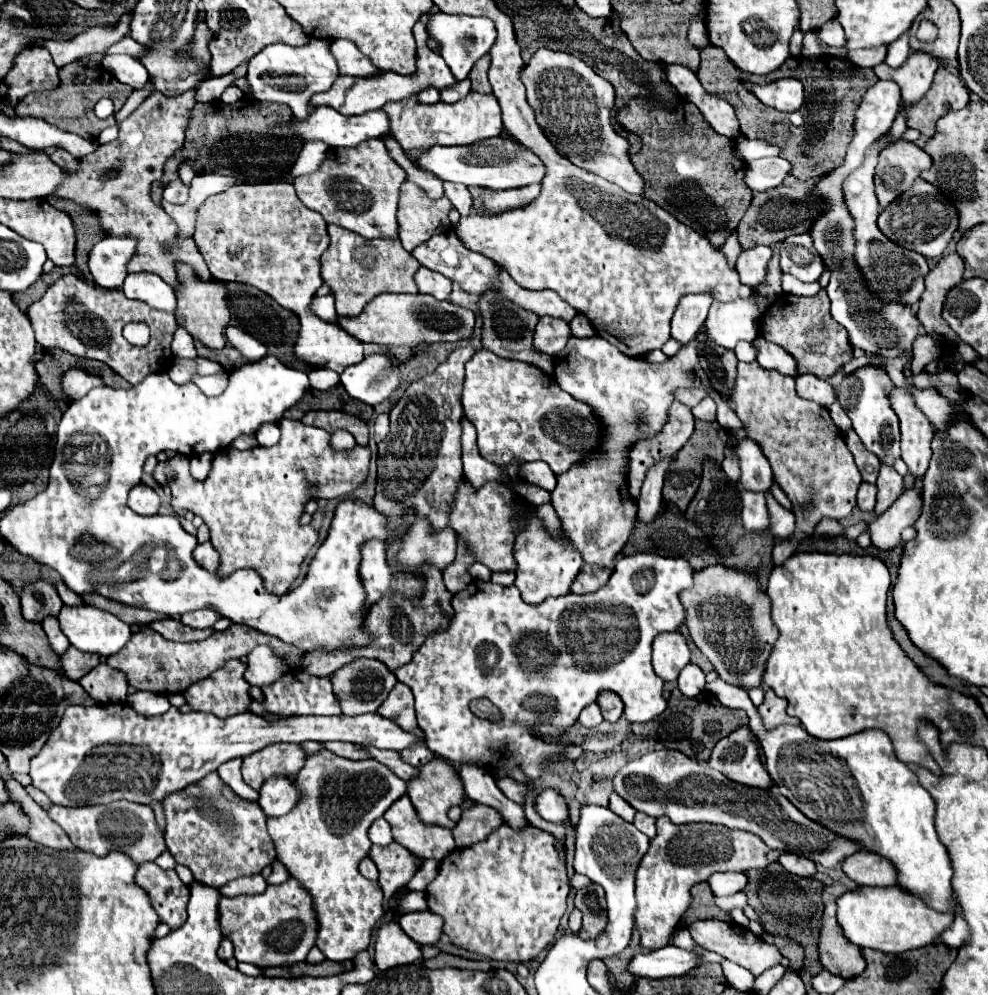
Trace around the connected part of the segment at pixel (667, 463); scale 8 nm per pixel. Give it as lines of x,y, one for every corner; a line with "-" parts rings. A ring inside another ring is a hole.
662,458
658,460
648,472
646,472
646,478
644,478
644,484
642,484
642,492
638,496
638,518
642,522
652,522
658,508
660,508
660,502
662,502
662,482
664,482
664,474
666,470
672,466
674,458

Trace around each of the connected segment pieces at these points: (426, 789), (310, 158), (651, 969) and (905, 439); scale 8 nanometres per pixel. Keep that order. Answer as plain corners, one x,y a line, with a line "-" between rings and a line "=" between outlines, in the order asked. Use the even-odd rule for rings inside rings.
434,756
430,762
418,766
418,770
420,770
420,774
416,774
416,778
408,780
408,796
412,798
412,806
414,806
416,814
418,814
418,818
428,826
452,828
454,824
448,818
448,810
452,806
462,804
462,800
466,796
460,776
456,774
454,766
448,760
438,758
438,756
-
420,794
424,794
424,796
420,796
=
306,142
302,152
300,152
300,158
294,162
288,178
294,180
296,176
302,176
302,174
310,174
314,170
318,170
320,162
324,160
324,154
326,154
328,146
324,146
322,142
=
668,944
656,952
638,952
628,964
628,970
640,978
666,978
684,976
700,964
702,958
694,950
682,950
674,944
=
898,386
892,390
892,408
898,414
902,428
902,460
914,478
922,478
932,458
930,442
934,438
934,428
928,418
916,410
912,396

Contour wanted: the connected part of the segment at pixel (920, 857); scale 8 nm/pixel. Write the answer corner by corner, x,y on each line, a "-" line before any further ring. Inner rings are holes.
720,678
706,683
706,689
724,706
746,711
749,726
764,748
766,766
776,788
802,814
846,838
858,838
868,850
888,858
898,870
900,888
922,896
928,900
928,906
940,912
954,906
954,924
940,940
950,948
960,948
968,938
968,924
954,898
948,852
934,830
936,802
928,790
920,786
916,774
896,758
888,734
872,728
838,740
820,740
808,736
800,726
780,726
768,732
762,728
760,716
745,689
-
858,790
862,798
858,798

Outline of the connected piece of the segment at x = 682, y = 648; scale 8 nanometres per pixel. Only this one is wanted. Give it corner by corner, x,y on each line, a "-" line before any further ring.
680,632
658,634
652,648
654,648
652,654
654,672
666,682
676,680
680,670
690,662
690,648

